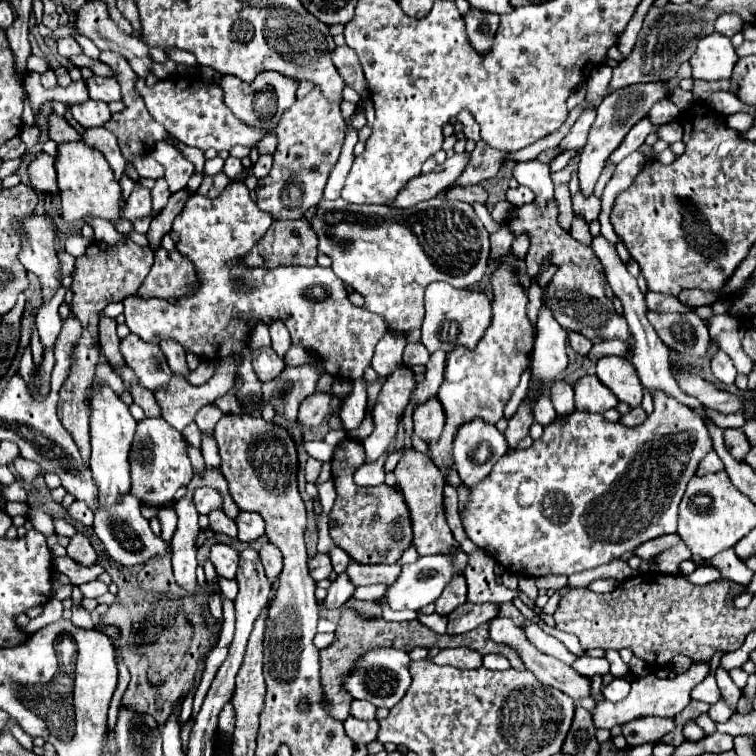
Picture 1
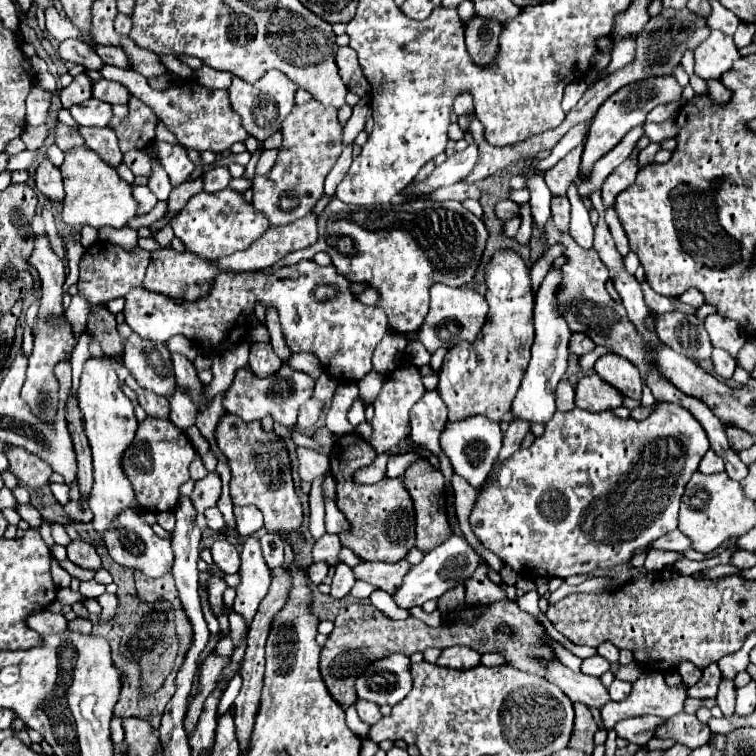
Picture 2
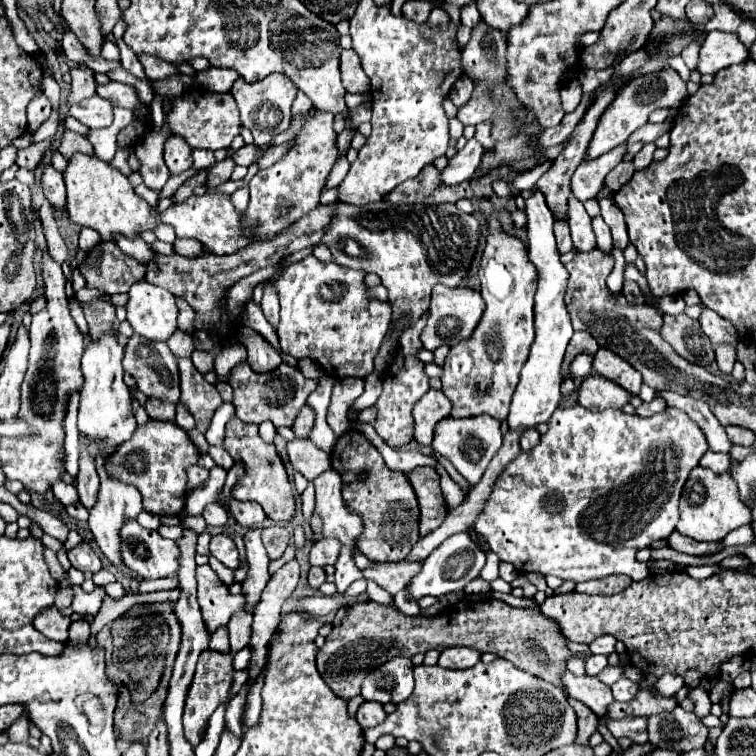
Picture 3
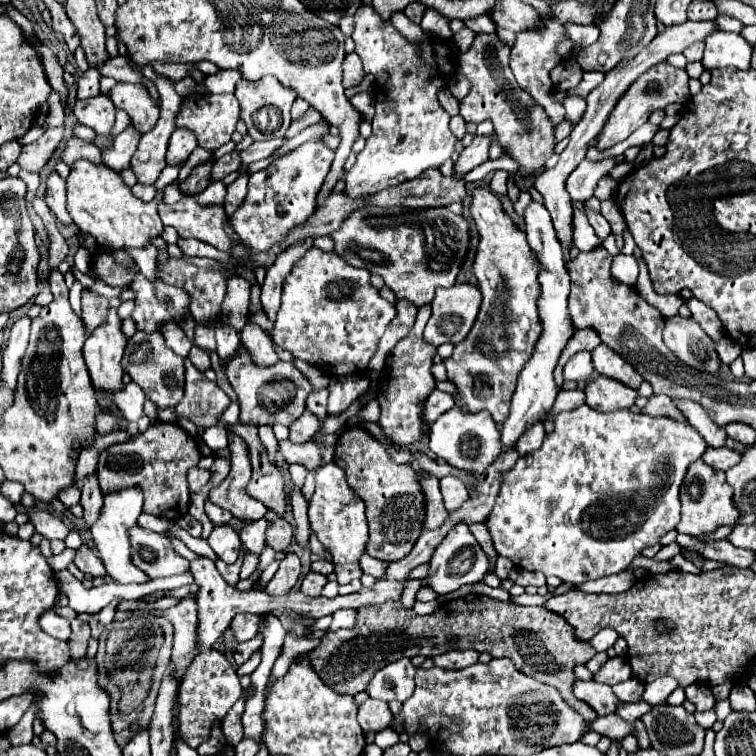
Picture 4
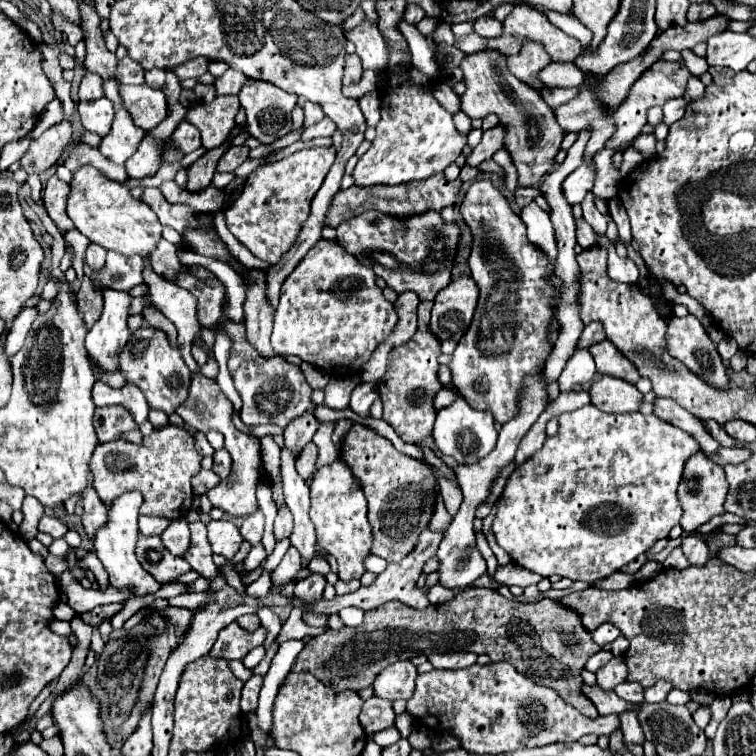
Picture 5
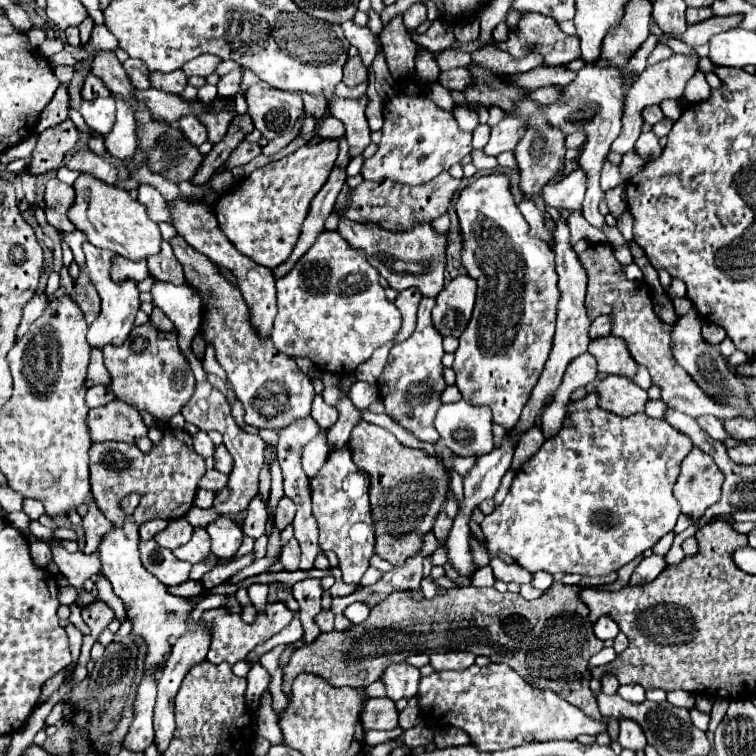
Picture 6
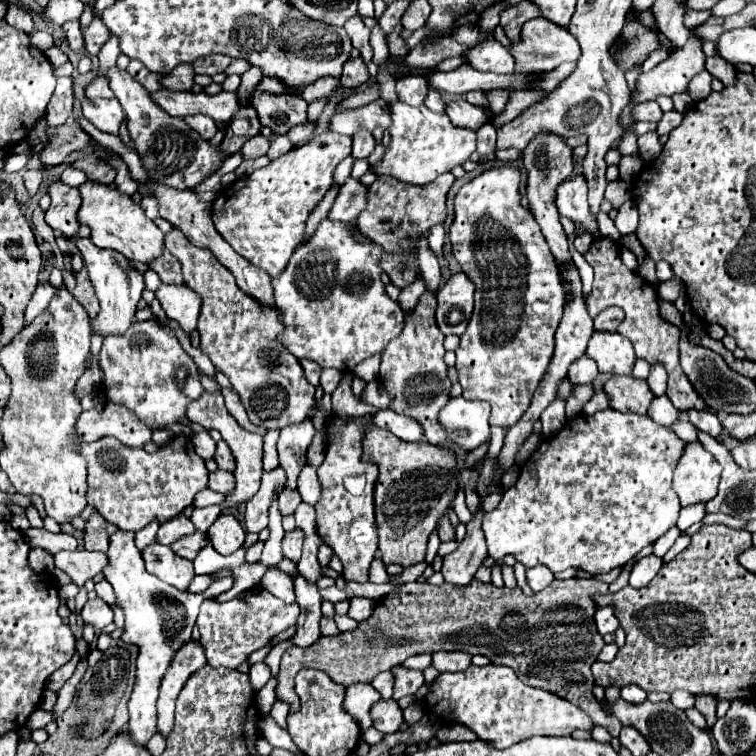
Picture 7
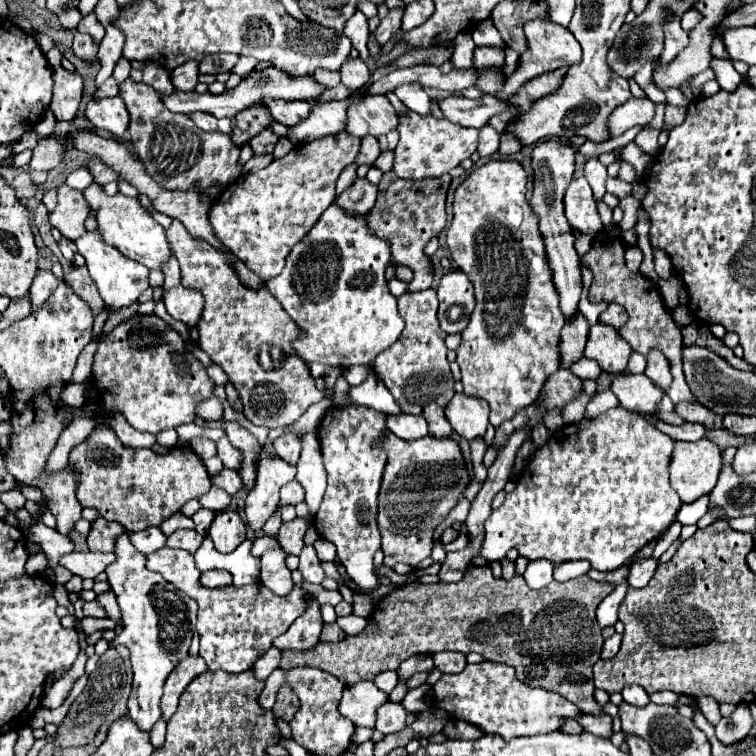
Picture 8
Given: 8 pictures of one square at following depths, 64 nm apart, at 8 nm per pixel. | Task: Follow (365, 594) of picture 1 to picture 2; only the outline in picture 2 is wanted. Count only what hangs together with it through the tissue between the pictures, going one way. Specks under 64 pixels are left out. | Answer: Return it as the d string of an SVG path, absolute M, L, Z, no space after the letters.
M358 580L358 582L354 584L354 588L352 588L350 594L356 596L356 598L360 598L360 600L366 600L366 598L370 598L370 594L372 594L374 590L376 590L376 588L374 588L372 584L368 584L368 582L360 582L360 580Z

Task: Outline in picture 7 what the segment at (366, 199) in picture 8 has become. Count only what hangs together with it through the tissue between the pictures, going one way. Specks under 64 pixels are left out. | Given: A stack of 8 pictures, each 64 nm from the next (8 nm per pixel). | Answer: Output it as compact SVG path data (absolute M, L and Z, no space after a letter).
M348 178L340 188L340 194L328 214L328 220L354 222L358 218L360 210L364 210L364 204L366 204L364 194L366 194L366 186L354 178Z

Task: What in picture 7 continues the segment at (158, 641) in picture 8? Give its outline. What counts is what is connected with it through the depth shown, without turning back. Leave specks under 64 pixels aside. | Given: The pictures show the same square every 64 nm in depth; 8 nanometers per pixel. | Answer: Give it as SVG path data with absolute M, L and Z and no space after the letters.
M114 532L110 546L106 550L108 564L104 566L102 574L112 584L118 604L126 614L126 626L122 640L132 642L140 648L138 654L138 668L136 668L136 686L132 692L132 698L128 702L130 708L130 722L128 722L128 734L138 746L146 746L150 736L156 732L156 698L158 688L164 672L170 666L170 660L178 652L182 644L190 640L200 604L210 597L215 597L228 588L232 588L235 577L233 575L214 582L208 590L202 594L188 594L182 592L162 580L158 580L154 574L146 572L144 560L140 556L140 550L134 544L134 532Z

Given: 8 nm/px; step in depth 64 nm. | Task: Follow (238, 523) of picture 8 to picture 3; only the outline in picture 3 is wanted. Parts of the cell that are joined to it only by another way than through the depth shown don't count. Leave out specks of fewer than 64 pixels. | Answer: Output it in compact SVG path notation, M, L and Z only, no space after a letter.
M226 534L212 536L210 552L212 552L214 558L218 558L230 570L236 570L240 566L240 556L238 556L238 550L236 550L236 544Z

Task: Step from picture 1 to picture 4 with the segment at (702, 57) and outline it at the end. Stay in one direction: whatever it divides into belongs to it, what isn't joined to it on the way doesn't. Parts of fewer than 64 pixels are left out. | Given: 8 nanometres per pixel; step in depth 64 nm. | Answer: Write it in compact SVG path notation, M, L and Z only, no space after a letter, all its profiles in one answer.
M712 32L704 40L704 56L702 56L702 66L704 70L716 70L716 68L726 68L734 66L740 70L750 68L750 54L752 46L734 32Z

